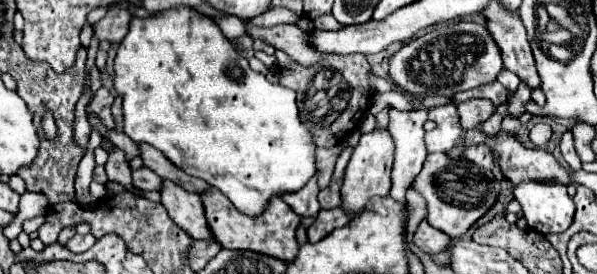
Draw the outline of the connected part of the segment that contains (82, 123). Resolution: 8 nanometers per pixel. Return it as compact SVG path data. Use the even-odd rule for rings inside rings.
M89 83L85 87L85 93L81 97L81 103L77 103L77 109L75 109L75 113L77 113L77 117L75 117L75 139L81 145L85 145L85 147L89 143L89 131L91 131L91 125L89 125L89 119L87 119L87 111L85 111L87 97L89 97Z

